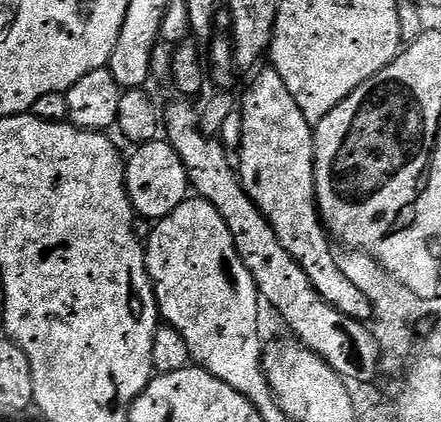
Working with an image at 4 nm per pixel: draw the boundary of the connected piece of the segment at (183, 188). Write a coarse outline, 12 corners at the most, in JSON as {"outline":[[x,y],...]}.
{"outline":[[160,137],[127,156],[124,184],[142,219],[189,198],[186,165]]}

